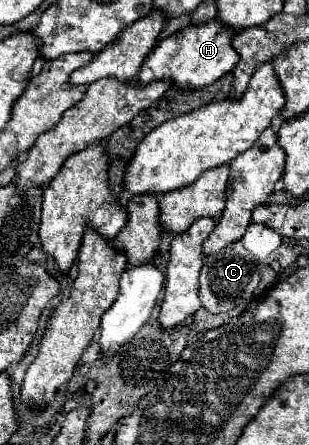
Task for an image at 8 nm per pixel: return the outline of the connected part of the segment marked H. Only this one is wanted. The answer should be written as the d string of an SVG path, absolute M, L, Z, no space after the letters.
M211 19L199 25L187 25L185 29L181 29L181 35L169 35L155 45L139 71L139 83L147 85L157 79L173 79L179 89L197 89L217 81L239 61L239 53L231 45L233 35L233 29L219 19Z

